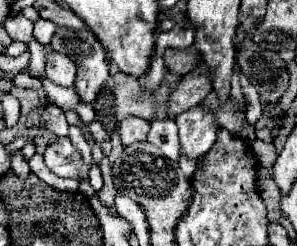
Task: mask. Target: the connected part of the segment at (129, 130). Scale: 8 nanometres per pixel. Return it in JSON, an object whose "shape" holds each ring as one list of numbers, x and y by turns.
{"shape":[[129,116,119,124,119,136,121,136,123,146,135,144,135,142,145,142,147,134,149,134,149,122,143,118]]}

